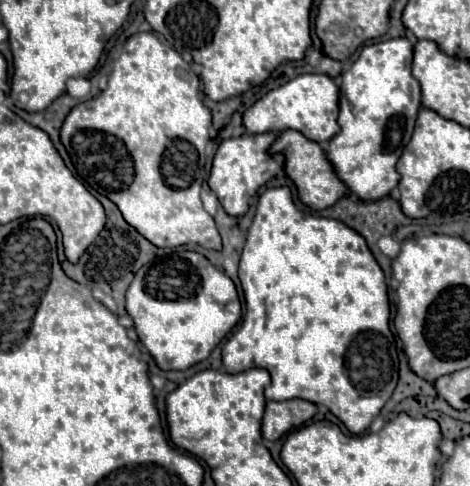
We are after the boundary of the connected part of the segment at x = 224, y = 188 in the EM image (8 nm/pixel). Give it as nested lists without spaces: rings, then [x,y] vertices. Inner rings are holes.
[[[266,132],[266,134],[244,134],[240,138],[228,138],[220,142],[216,156],[214,156],[208,184],[228,214],[232,216],[246,214],[250,194],[256,194],[260,184],[266,184],[274,174],[282,170],[284,156],[268,154],[274,140],[276,140],[276,134]]]

